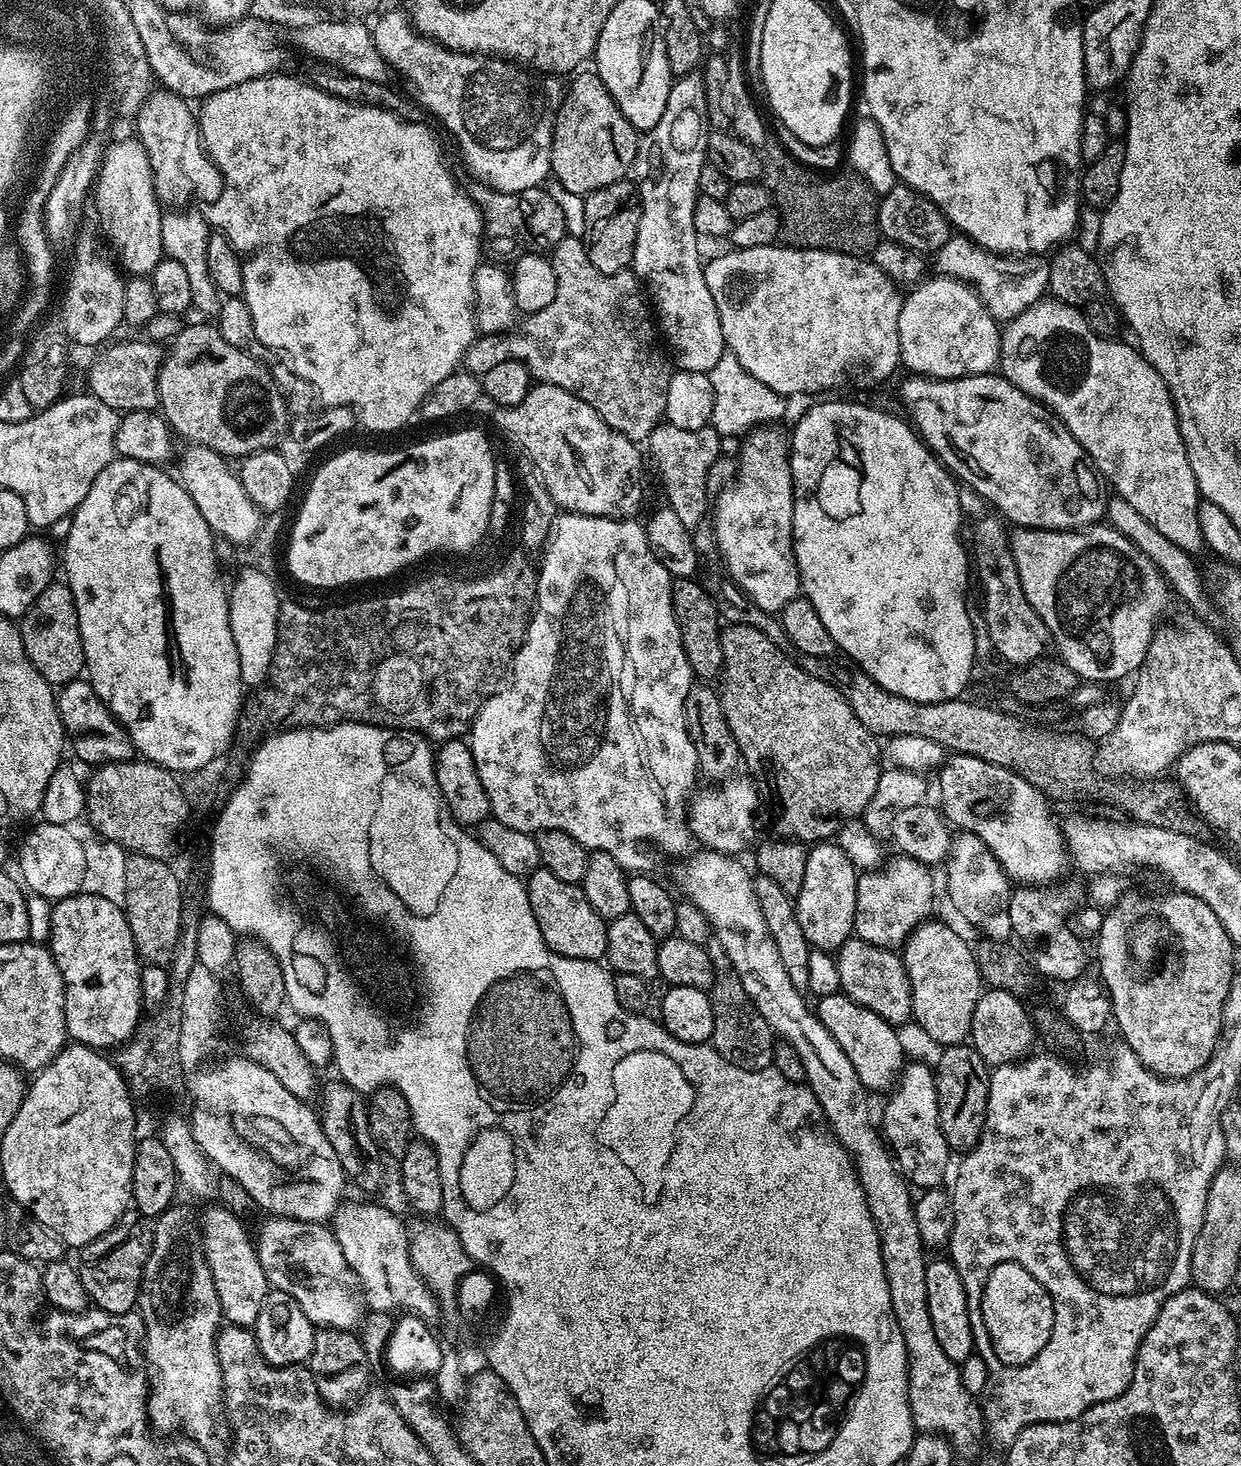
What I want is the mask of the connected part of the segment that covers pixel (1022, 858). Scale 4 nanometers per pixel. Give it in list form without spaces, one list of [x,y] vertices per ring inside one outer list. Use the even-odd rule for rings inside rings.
[[[947,755],[936,775],[940,794],[938,804],[945,819],[959,831],[974,833],[982,842],[988,840],[987,848],[1002,865],[1010,880],[1018,884],[1045,885],[1053,883],[1058,878],[1056,876],[1064,860],[1066,864],[1066,849],[1059,825],[1055,825],[1050,818],[1047,804],[1049,801],[1045,793],[1038,791],[1028,780],[1009,768],[996,766],[974,755]],[[1006,813],[1010,815],[1010,820],[998,820],[998,816]]]

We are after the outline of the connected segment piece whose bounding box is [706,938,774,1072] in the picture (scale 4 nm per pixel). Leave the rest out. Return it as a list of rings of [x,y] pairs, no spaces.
[[[715,938],[708,941],[710,962],[714,962],[714,982],[710,989],[712,1009],[714,1010],[714,1030],[710,1041],[712,1049],[726,1062],[738,1066],[742,1070],[762,1070],[772,1067],[772,1046],[774,1033],[772,1027],[758,1014],[754,1002],[750,1002],[750,994],[746,994],[746,986],[742,986],[742,978],[734,970],[730,958],[726,958],[726,950]]]

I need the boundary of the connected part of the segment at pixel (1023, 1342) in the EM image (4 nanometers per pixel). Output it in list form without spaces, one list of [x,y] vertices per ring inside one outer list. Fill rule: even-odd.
[[[999,1263],[992,1268],[983,1288],[983,1298],[980,1303],[979,1317],[990,1340],[994,1357],[999,1363],[1016,1367],[1028,1364],[1037,1356],[1046,1342],[1054,1324],[1053,1299],[1040,1282],[1028,1270],[1017,1263]]]

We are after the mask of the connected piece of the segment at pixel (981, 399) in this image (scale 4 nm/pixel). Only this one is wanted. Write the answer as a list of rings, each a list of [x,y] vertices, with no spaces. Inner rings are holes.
[[[915,374],[909,375],[907,378],[909,380],[900,388],[900,396],[904,399],[905,406],[908,407],[909,414],[907,413],[907,415],[910,417],[911,423],[914,425],[917,433],[922,437],[924,443],[936,453],[940,463],[952,473],[953,477],[960,482],[965,480],[982,499],[989,500],[997,508],[995,511],[1005,521],[1013,520],[1013,525],[1022,528],[1083,530],[1089,526],[1099,525],[1105,519],[1106,499],[1104,500],[1104,492],[1100,489],[1102,480],[1098,475],[1097,469],[1090,463],[1084,447],[1072,437],[1070,430],[1066,430],[1063,422],[1049,408],[1045,408],[1040,401],[1030,398],[1022,390],[1018,390],[1018,386],[1014,386],[1000,374],[959,376],[957,380],[933,380],[927,376],[918,376]]]

